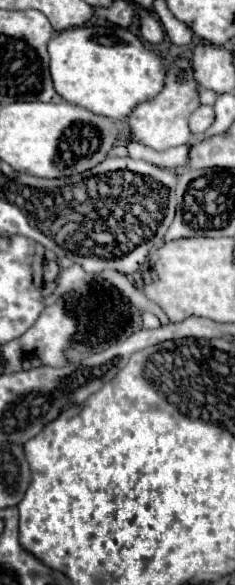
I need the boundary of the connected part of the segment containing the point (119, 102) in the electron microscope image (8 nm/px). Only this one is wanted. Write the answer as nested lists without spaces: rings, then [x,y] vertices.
[[[81,26],[59,32],[49,42],[49,56],[57,94],[113,120],[127,118],[137,104],[155,98],[165,86],[163,56],[145,46],[131,30],[119,26]]]

